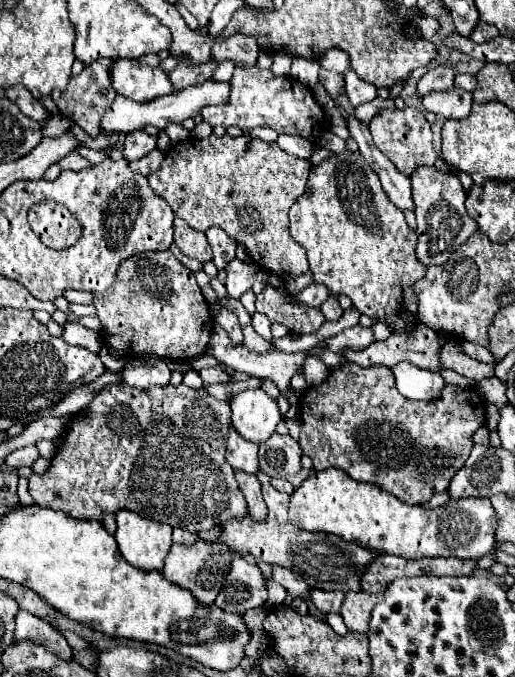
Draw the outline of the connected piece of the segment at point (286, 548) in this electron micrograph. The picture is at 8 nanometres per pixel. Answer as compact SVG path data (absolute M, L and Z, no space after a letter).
M263 485L263 497L269 507L267 519L263 523L251 523L251 519L245 517L243 521L233 519L221 523L221 533L217 543L227 545L233 557L253 555L255 559L261 559L269 565L291 569L297 575L303 575L303 579L307 579L307 583L311 583L313 589L343 591L343 593L359 591L359 575L363 575L363 567L375 557L373 551L367 551L357 543L341 541L339 537L333 535L307 533L303 529L297 529L287 515L289 497L279 493L273 485Z

